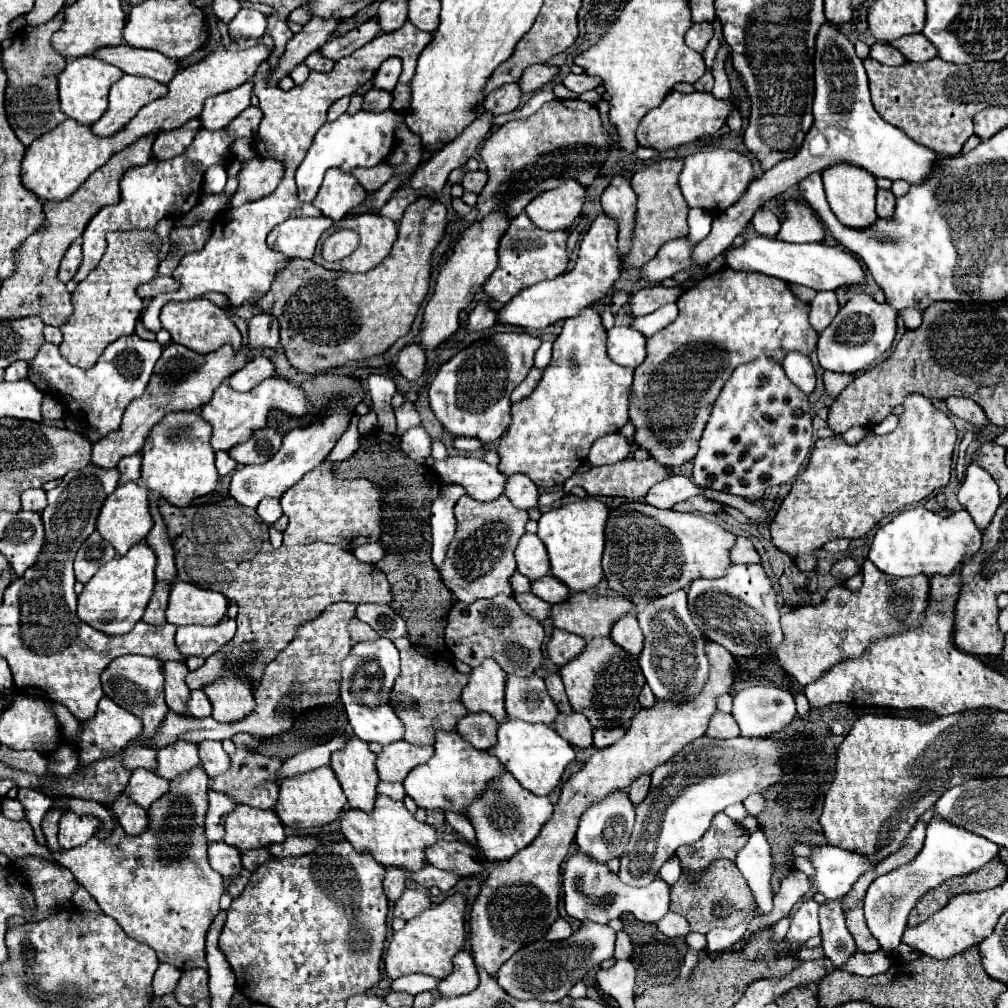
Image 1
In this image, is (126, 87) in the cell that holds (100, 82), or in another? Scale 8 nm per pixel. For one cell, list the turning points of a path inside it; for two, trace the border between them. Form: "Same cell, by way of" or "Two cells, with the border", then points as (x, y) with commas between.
Two cells, with the border (91, 126), (106, 112), (110, 89), (125, 74)

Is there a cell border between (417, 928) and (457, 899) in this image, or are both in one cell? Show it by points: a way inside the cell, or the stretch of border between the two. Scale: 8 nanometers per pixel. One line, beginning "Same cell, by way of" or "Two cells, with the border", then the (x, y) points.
Same cell, by way of (438, 915)

